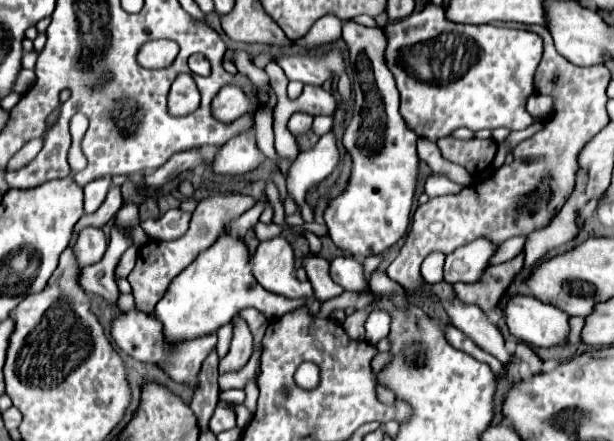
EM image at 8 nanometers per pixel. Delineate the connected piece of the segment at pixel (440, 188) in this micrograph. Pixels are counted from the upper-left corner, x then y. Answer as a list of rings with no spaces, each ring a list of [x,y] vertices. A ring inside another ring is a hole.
[[[431,174],[425,182],[425,194],[429,198],[433,196],[445,196],[445,194],[459,194],[465,186],[461,184],[455,184],[451,182],[447,176],[437,176],[437,174]]]

